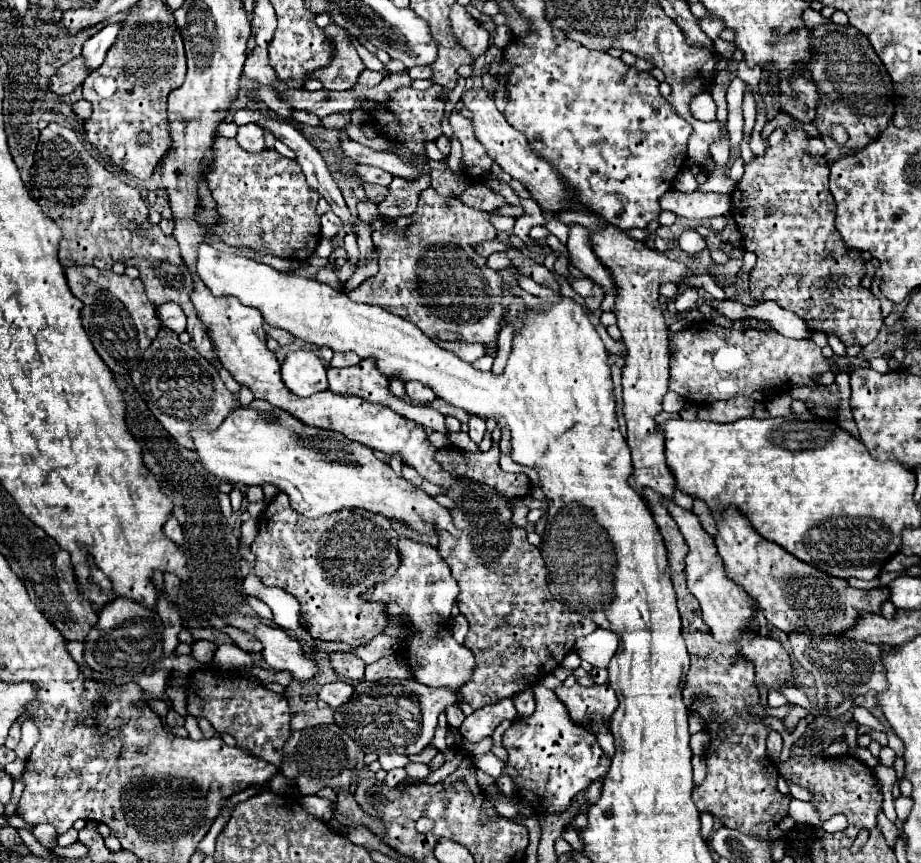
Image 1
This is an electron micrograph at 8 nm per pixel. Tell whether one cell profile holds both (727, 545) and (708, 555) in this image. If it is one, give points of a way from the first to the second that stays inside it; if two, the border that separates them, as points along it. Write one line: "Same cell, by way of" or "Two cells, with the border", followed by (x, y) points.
Two cells, with the border (715, 539), (718, 554), (724, 561), (728, 578), (738, 584), (738, 586), (742, 586), (755, 600), (756, 604)

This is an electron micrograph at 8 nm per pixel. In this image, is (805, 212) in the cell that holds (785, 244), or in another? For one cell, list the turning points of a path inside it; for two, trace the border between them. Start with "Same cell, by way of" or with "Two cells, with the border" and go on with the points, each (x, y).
Same cell, by way of (790, 236), (809, 236), (811, 226)

